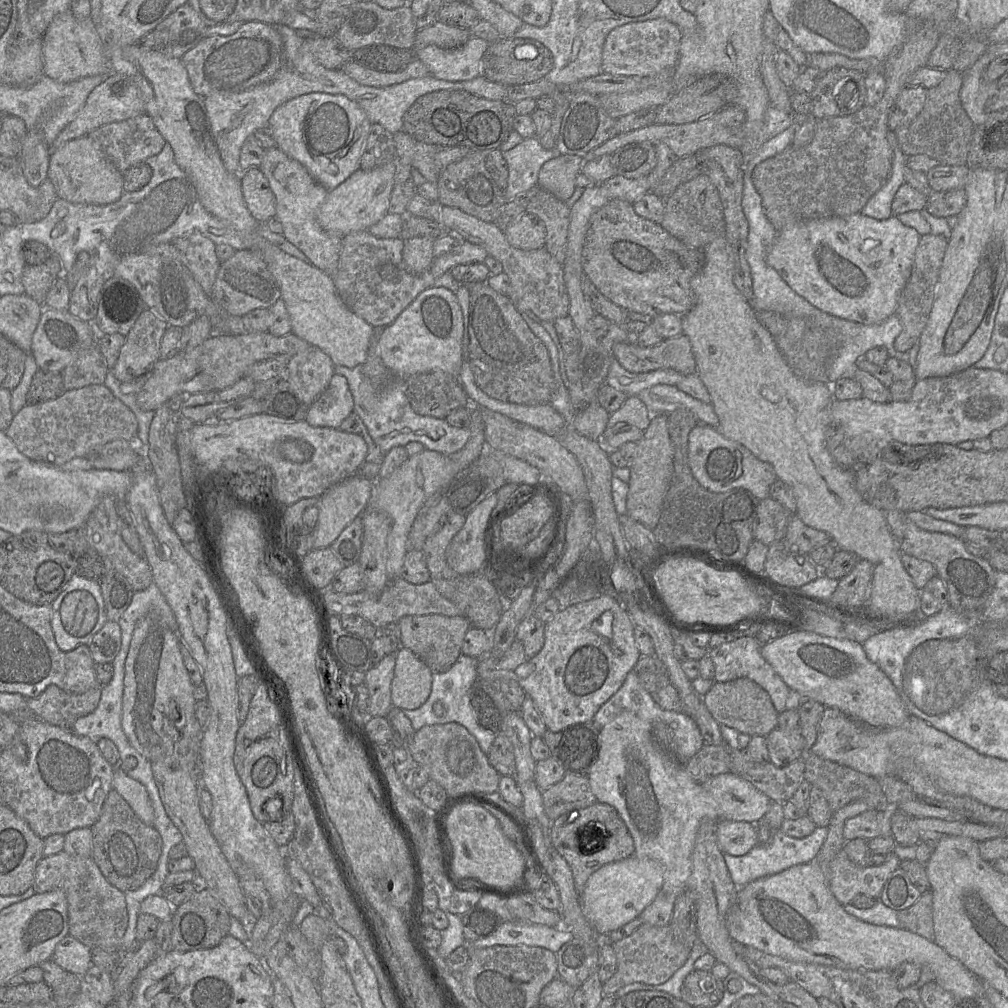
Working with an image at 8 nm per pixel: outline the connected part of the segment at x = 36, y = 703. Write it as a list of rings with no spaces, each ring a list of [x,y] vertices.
[[[49,686],[39,696],[26,698],[26,709],[35,718],[70,729],[78,718],[92,713],[97,708],[100,695],[101,687],[74,694],[57,686]]]

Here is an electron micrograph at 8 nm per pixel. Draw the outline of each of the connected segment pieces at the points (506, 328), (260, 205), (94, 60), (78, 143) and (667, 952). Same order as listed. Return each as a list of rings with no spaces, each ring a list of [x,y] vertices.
[[[486,281],[467,283],[466,287],[470,305],[468,323],[463,333],[462,357],[470,365],[477,387],[490,398],[505,403],[530,406],[550,403],[555,380],[545,345],[530,330],[507,295],[497,292]]]
[[[250,168],[240,176],[245,204],[260,223],[276,215],[276,199],[269,181],[260,168]]]
[[[70,10],[58,14],[43,35],[44,75],[61,83],[107,73],[109,62],[97,27],[89,18],[78,19]]]
[[[89,135],[71,139],[52,149],[48,178],[58,198],[75,204],[111,204],[118,201],[124,192],[122,173],[106,157],[97,141]]]
[[[642,924],[631,935],[612,943],[617,969],[614,975],[602,984],[604,996],[614,995],[620,988],[635,982],[648,985],[663,984],[687,961],[691,950],[674,936],[668,926]]]

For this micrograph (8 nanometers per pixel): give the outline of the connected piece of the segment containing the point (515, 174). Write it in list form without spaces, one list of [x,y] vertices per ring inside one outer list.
[[[537,137],[524,139],[511,150],[504,151],[503,157],[508,166],[506,202],[538,185],[543,164],[559,155],[561,153],[556,147],[551,150],[544,149]]]

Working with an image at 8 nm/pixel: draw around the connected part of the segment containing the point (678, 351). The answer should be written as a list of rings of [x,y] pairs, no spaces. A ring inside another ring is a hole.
[[[684,334],[664,339],[650,347],[642,347],[637,343],[616,343],[613,353],[621,366],[633,373],[665,368],[673,369],[683,376],[696,373],[691,344]]]

